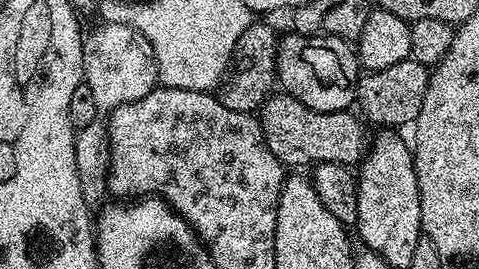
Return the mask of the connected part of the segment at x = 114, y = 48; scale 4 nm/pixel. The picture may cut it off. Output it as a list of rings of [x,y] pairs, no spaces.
[[[122,22],[101,23],[84,42],[84,84],[93,93],[100,113],[108,114],[124,103],[142,99],[157,87],[159,74],[153,46],[140,30]]]

